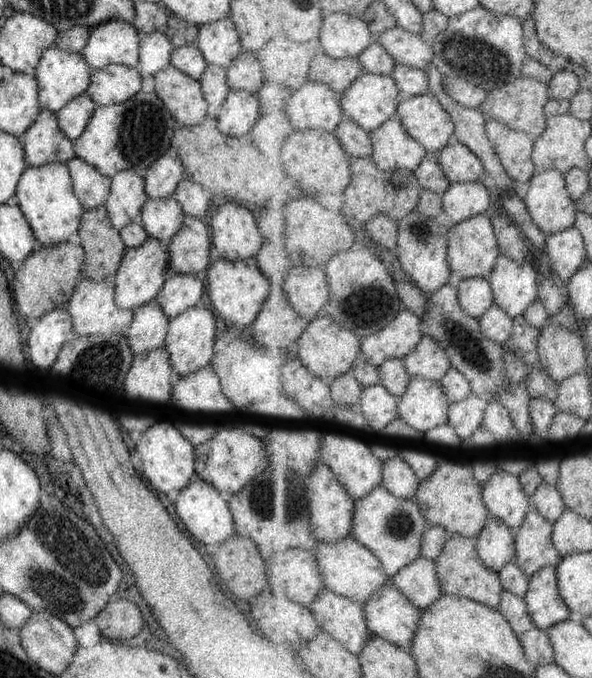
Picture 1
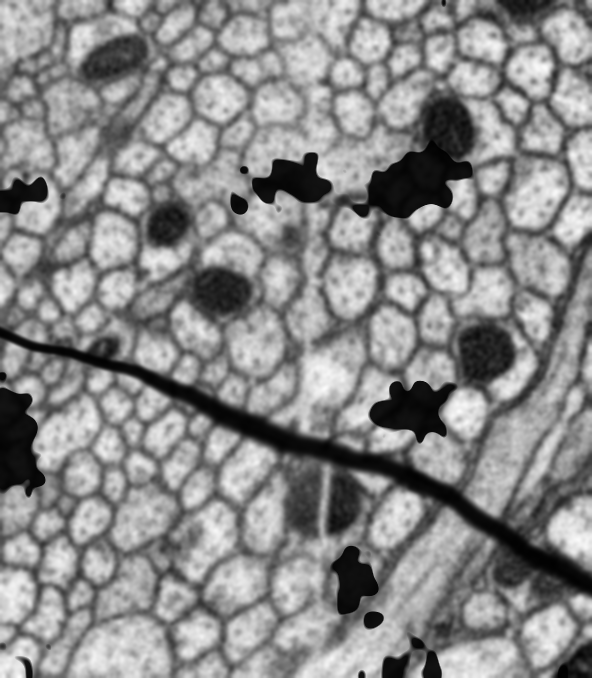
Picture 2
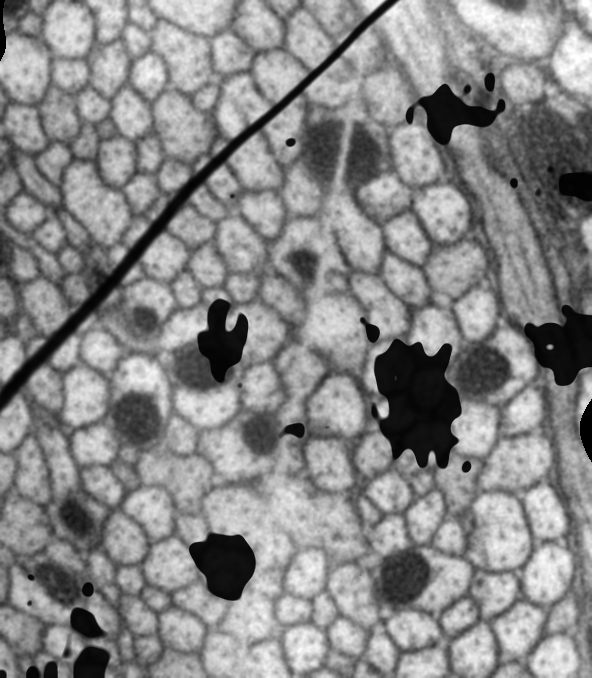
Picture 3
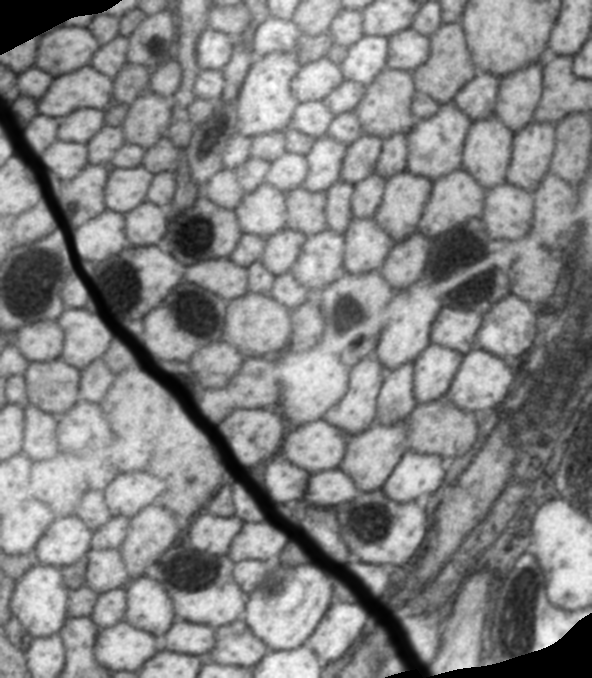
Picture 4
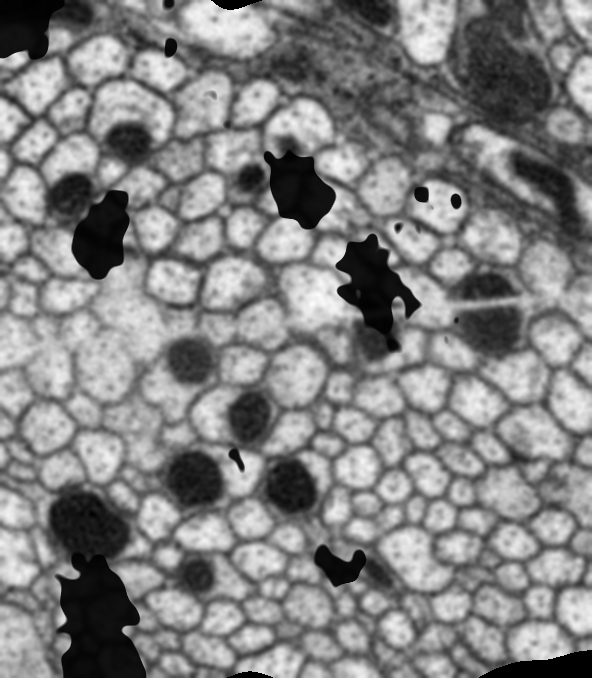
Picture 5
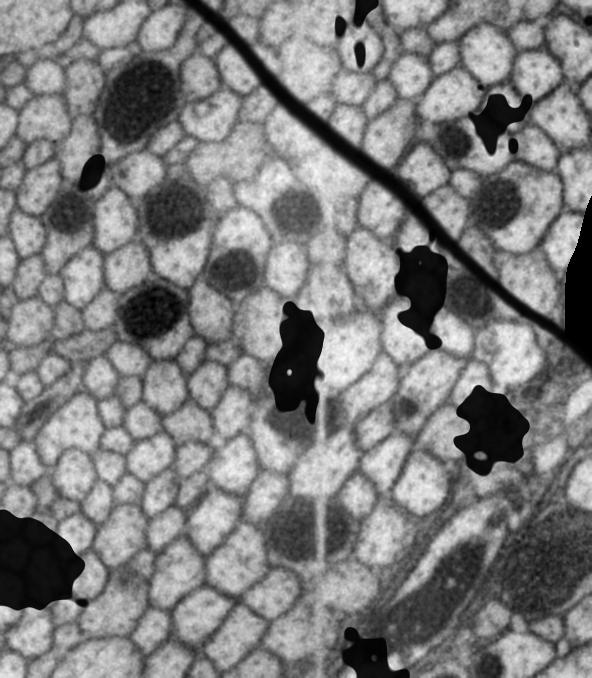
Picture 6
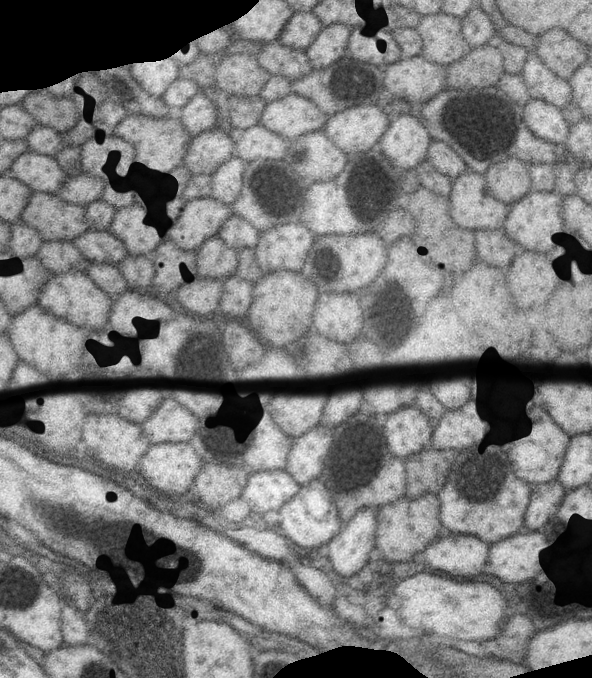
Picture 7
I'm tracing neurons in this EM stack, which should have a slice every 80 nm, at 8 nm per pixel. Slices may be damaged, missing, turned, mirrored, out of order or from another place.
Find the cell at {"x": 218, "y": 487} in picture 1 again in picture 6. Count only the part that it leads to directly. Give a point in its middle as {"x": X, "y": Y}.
{"x": 358, "y": 496}

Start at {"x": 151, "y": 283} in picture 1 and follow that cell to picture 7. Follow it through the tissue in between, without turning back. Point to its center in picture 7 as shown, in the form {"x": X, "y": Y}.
{"x": 405, "y": 435}

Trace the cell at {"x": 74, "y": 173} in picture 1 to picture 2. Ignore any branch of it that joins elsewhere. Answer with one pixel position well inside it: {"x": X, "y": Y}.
{"x": 493, "y": 179}

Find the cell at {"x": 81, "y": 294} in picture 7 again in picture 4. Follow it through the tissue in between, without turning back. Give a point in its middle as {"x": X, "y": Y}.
{"x": 405, "y": 196}

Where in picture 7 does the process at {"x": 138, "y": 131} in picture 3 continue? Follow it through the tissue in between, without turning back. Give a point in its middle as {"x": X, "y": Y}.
{"x": 42, "y": 172}

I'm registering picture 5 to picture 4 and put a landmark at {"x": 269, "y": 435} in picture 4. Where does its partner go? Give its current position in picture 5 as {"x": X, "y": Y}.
{"x": 247, "y": 273}

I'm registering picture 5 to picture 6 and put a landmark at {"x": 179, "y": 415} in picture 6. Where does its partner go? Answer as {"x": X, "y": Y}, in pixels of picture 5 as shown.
{"x": 387, "y": 452}

